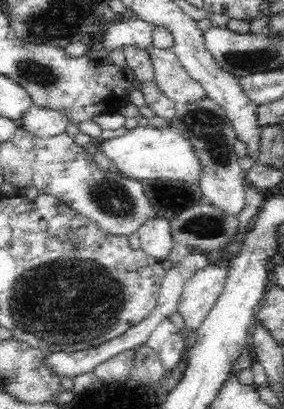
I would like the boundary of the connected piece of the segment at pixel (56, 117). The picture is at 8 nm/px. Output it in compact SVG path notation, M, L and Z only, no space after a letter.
M33 104L22 115L19 127L37 137L56 137L67 131L68 124L69 120L64 112Z

